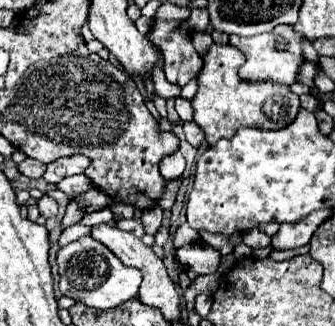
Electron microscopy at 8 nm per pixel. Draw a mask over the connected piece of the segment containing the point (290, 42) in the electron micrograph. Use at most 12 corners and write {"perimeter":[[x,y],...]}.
{"perimeter":[[277,26],[231,36],[245,54],[239,76],[295,84],[303,36]]}

